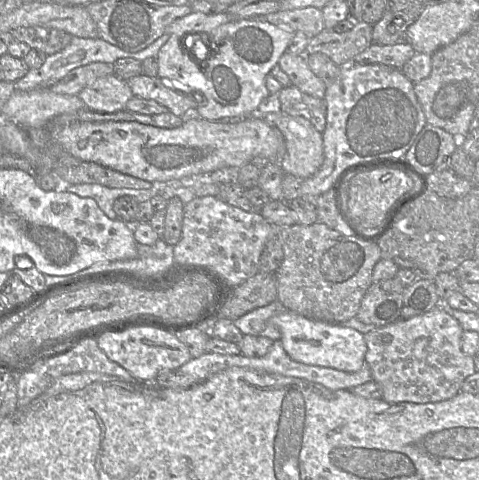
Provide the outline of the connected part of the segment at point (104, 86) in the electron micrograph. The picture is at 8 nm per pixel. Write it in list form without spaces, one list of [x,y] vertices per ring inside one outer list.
[[[110,74],[97,78],[83,88],[78,96],[88,110],[113,113],[126,110],[127,102],[134,95],[126,80]]]

